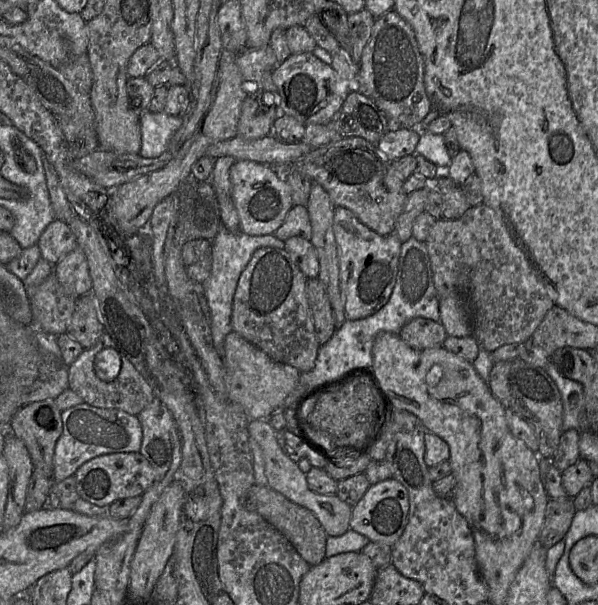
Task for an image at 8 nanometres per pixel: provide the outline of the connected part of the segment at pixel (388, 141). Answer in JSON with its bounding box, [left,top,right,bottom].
[377,129,420,162]

